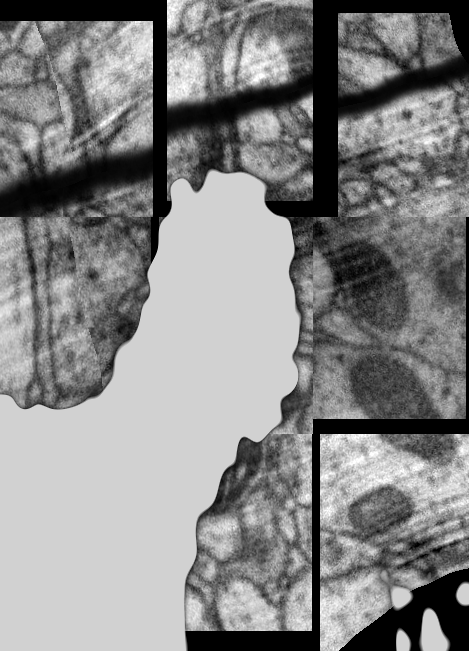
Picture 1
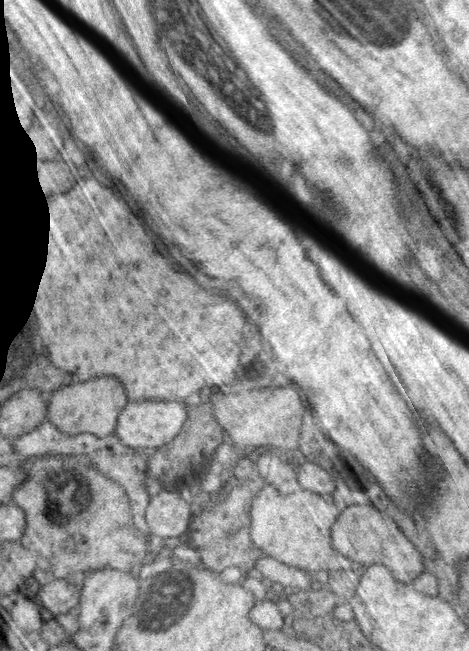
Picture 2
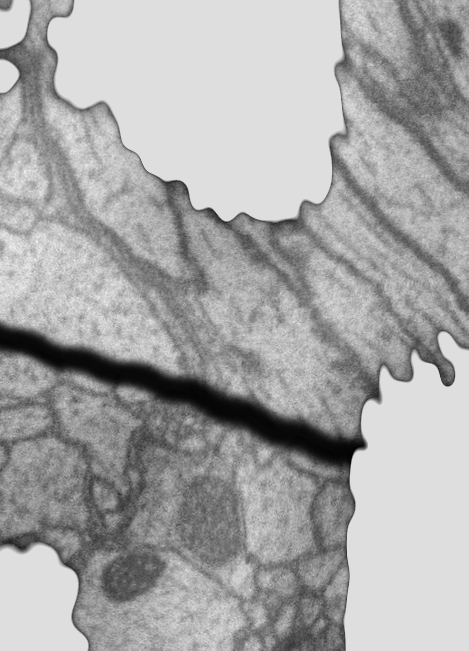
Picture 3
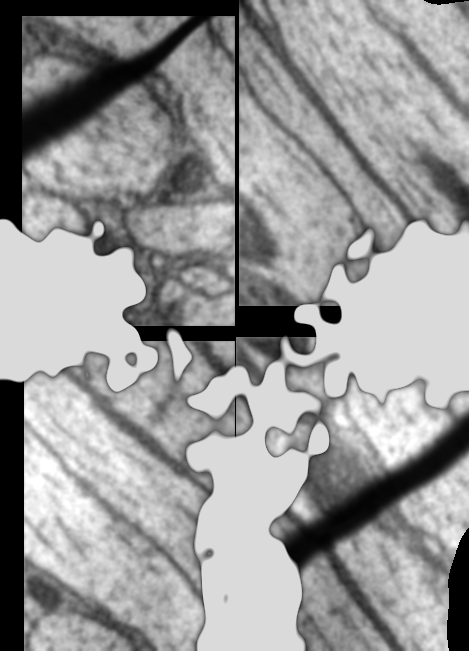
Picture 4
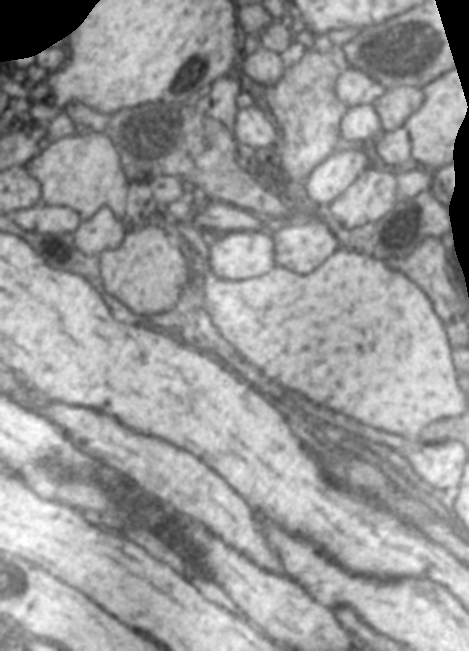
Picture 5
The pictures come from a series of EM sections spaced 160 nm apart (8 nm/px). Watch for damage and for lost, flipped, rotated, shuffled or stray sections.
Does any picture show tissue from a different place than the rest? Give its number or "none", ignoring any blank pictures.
1

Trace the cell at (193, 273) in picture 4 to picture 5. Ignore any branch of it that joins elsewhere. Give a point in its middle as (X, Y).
(101, 231)

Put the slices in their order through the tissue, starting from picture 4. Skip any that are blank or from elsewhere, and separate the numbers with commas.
4, 2, 3, 5

